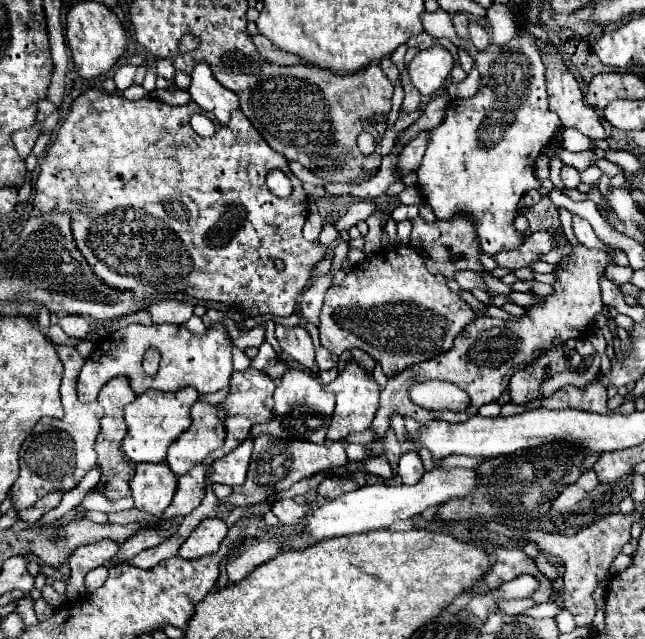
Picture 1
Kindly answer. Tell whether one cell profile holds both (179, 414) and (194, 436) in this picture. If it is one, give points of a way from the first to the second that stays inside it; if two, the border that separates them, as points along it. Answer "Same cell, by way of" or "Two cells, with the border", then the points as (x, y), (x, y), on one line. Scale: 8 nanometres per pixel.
Two cells, with the border (175, 442), (176, 438), (179, 438), (180, 434), (183, 434), (184, 430), (190, 427), (192, 423), (190, 412), (195, 403)

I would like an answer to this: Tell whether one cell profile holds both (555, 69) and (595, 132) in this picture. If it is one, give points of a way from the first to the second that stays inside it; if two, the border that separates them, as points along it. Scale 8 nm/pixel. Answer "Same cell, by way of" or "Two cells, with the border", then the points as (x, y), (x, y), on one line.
Same cell, by way of (564, 110), (596, 126)

